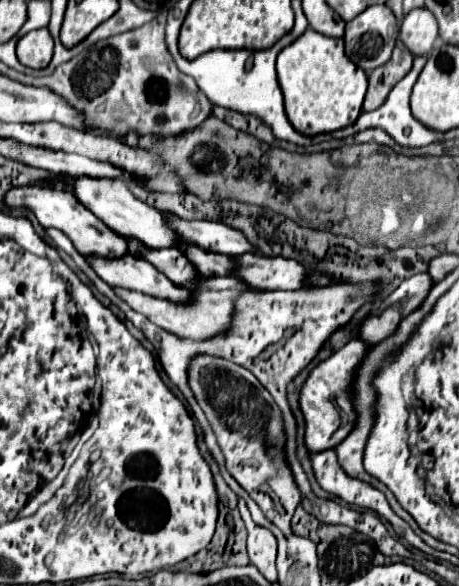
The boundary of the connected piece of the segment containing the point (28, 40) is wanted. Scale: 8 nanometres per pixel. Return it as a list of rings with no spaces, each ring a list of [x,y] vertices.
[[[40,28],[34,32],[28,32],[18,40],[18,60],[28,68],[46,68],[52,60],[52,48],[54,40],[48,32],[48,28]]]

